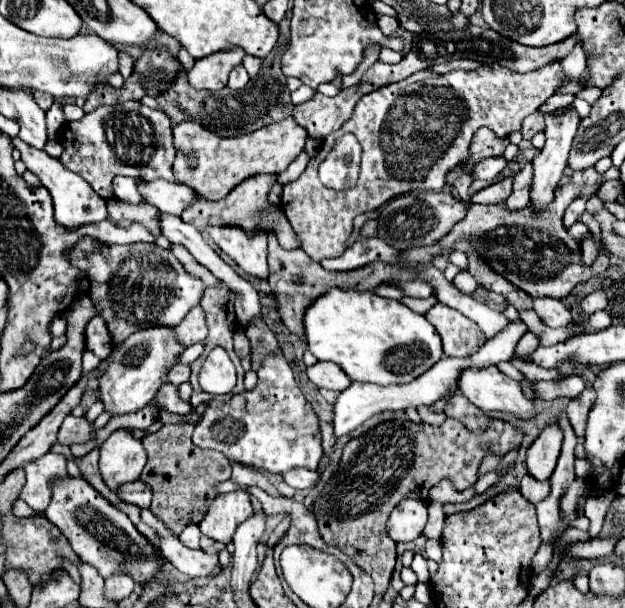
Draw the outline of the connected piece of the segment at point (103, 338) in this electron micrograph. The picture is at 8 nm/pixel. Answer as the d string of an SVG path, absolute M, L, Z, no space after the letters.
M98 315L86 327L86 349L100 359L106 359L112 351L112 337L108 335L108 327L104 327L104 319Z

